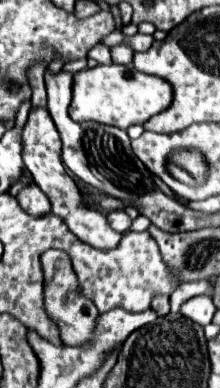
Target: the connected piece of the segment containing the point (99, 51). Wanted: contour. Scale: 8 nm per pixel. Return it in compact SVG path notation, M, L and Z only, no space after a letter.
M96 44L90 48L88 52L88 58L94 58L98 64L110 64L112 58L110 58L110 48L106 44Z

